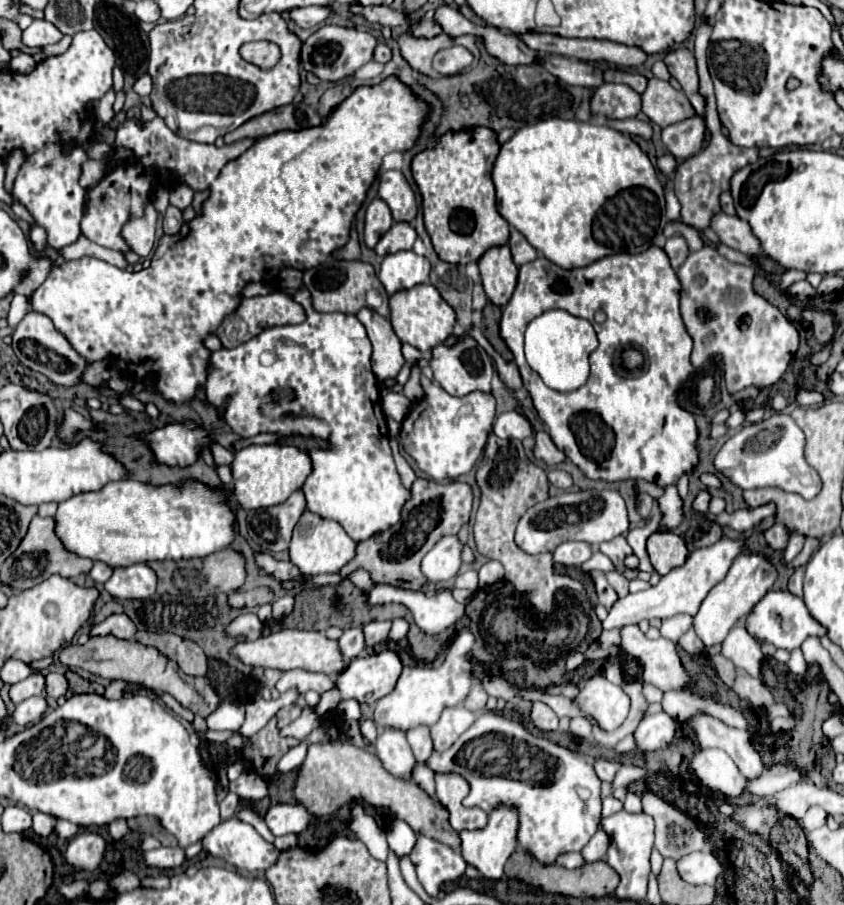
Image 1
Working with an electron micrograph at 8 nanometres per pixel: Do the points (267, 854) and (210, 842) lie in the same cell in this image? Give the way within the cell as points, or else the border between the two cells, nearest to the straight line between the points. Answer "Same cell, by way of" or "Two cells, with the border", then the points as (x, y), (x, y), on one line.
Same cell, by way of (256, 848), (221, 835)

